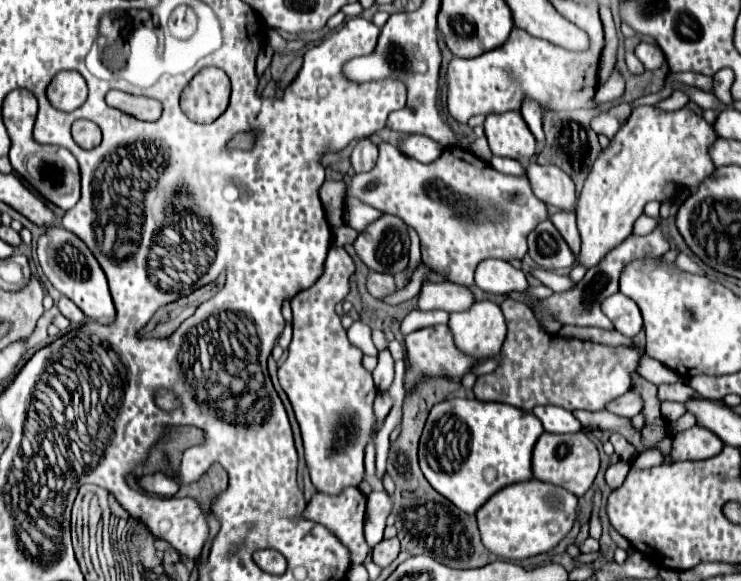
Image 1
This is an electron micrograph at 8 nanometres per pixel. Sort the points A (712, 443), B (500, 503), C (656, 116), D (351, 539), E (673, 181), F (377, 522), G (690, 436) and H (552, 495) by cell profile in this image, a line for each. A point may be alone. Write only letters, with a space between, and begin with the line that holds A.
A G
B H
C E
D
F

